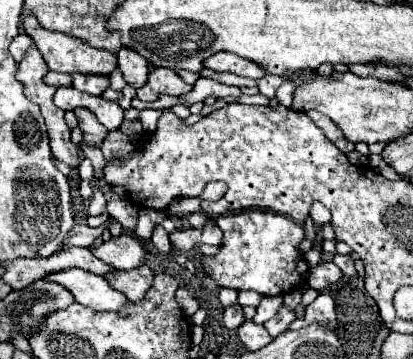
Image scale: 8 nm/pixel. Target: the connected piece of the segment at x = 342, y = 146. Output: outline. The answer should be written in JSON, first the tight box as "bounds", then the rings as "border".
{"bounds":[306,110,354,154],"border":[[[308,110],[306,116],[324,132],[324,136],[326,136],[338,150],[342,150],[344,154],[348,154],[348,152],[354,150],[354,144],[348,142],[348,140],[344,138],[344,134],[340,134],[340,128],[338,128],[332,120],[328,120],[328,116],[324,116],[324,114],[316,112],[316,110]]]}

